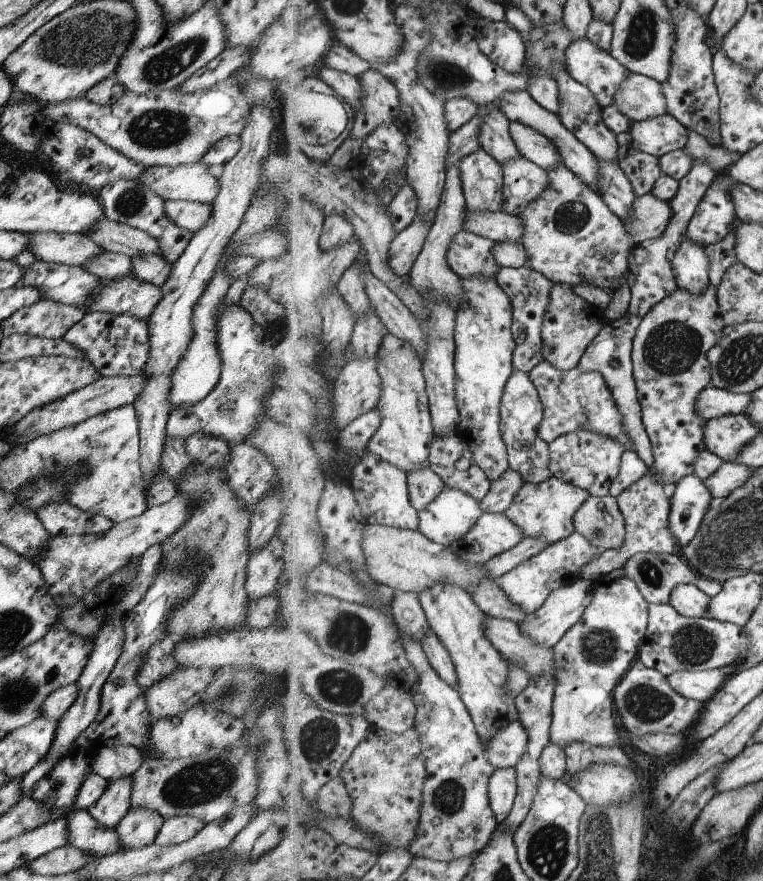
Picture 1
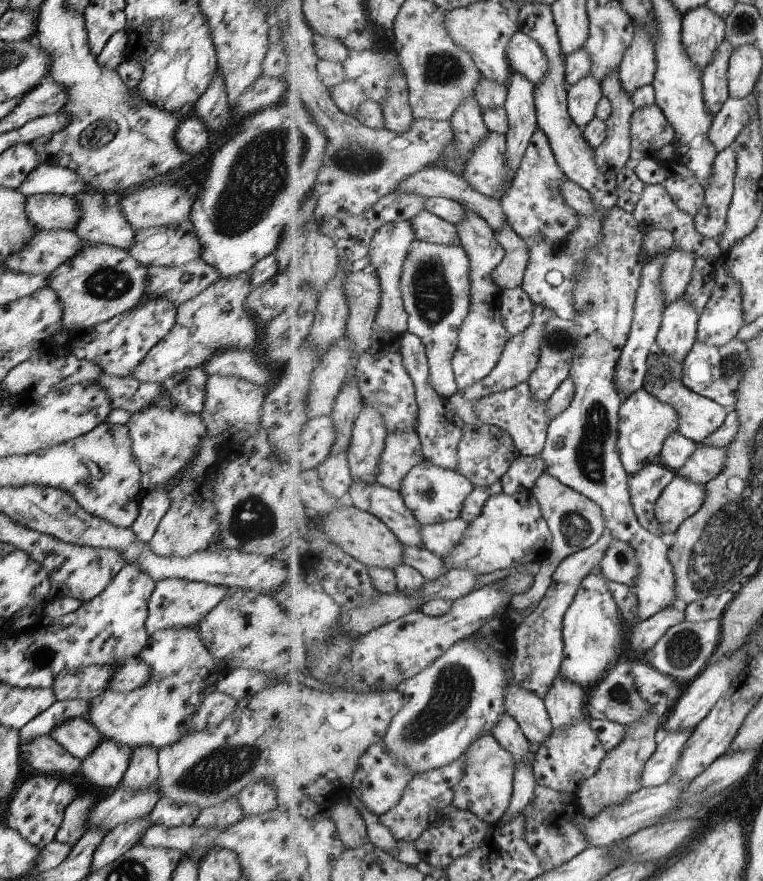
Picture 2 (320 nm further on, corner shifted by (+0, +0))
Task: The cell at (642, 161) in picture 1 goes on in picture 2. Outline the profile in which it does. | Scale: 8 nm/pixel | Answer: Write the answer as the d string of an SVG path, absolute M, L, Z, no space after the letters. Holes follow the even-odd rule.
M635 162L625 165L625 168L617 174L619 183L617 207L622 208L625 212L633 214L638 202L642 199L642 194L647 185L637 176L635 172Z

